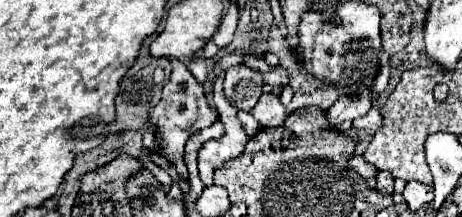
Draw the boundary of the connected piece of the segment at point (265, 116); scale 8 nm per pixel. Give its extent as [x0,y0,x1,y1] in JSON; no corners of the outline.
[252,93,288,127]

